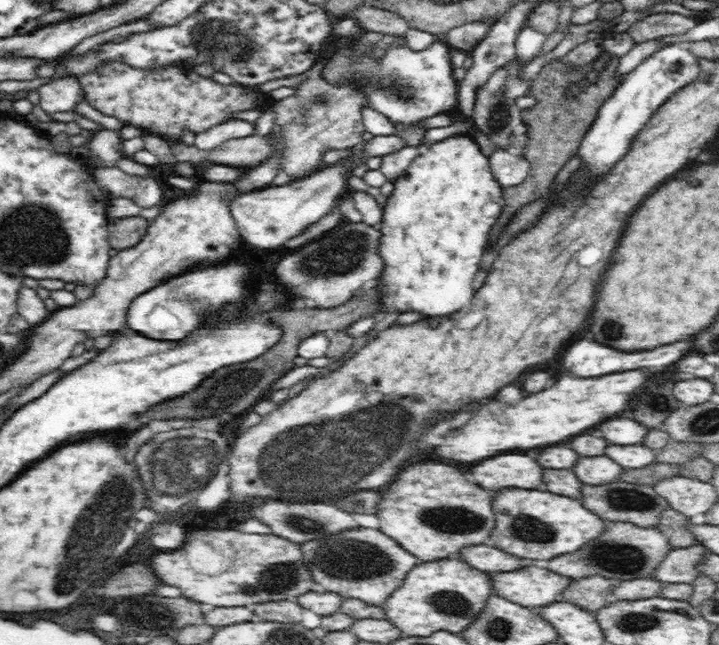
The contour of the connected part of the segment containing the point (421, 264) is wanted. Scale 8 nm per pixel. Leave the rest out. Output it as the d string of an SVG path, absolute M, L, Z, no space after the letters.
M456 134L428 143L426 152L414 158L405 175L396 180L383 207L378 246L379 258L384 262L380 278L380 310L416 312L424 318L438 318L468 306L474 296L472 280L478 272L478 264L484 254L482 250L504 206L502 192L500 184L490 174L488 158L480 152L480 146L471 137Z

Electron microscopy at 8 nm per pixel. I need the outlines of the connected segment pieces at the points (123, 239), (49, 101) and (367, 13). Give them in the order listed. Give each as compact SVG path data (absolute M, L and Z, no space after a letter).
M142 216L113 219L109 226L111 248L124 250L138 244L148 230L148 219Z
M72 76L48 82L37 88L40 107L50 117L58 112L74 111L78 102L86 102L80 83Z
M362 5L354 8L349 14L352 13L357 25L366 31L405 37L406 32L411 29L404 17L384 8L378 9Z

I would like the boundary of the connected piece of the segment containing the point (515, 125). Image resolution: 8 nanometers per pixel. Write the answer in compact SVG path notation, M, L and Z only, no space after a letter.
M515 56L504 67L498 68L484 86L480 86L480 89L476 90L474 115L470 120L477 126L477 130L486 134L498 148L506 149L511 146L510 136L512 136L512 132L526 132L522 125L521 110L515 103L516 98L528 94L530 89L530 81L523 81L519 78L519 73L525 66L520 65L518 57Z

